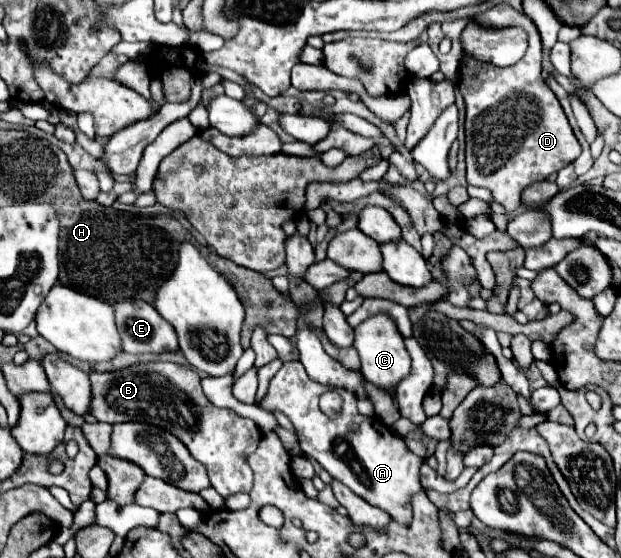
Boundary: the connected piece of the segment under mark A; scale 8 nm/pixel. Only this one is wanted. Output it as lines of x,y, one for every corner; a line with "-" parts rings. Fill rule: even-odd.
301,362
283,364
281,370
271,378
269,392
263,400
263,408
269,412
283,412
295,432
301,450
315,458
333,478
351,488
357,496
365,498
369,504
383,508
397,522
411,522
411,494
423,490
419,484
421,458
411,454
397,434
385,426
377,416
363,416
355,406
357,396
345,388
325,386
311,380
-
327,390
335,390
343,398
339,416
329,418
319,408
319,396

